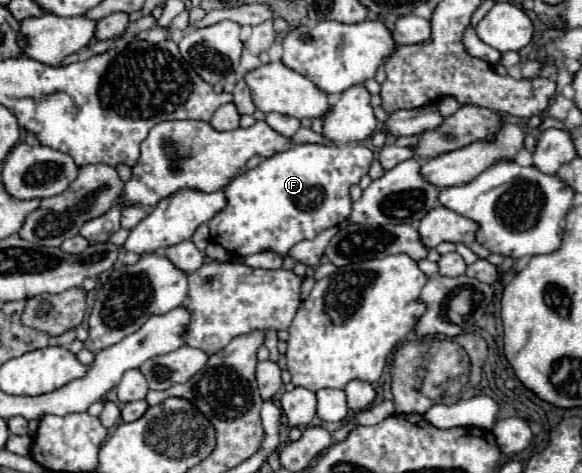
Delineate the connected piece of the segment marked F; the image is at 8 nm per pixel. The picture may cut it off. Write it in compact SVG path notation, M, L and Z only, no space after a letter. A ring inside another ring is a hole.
M297 143L297 145L293 145L289 151L277 153L277 155L273 155L273 157L261 161L255 169L249 169L247 173L237 175L237 177L227 185L227 189L225 189L227 207L225 207L223 211L219 211L219 213L207 223L209 229L211 229L211 241L223 245L231 255L241 255L241 257L245 257L245 255L253 255L253 253L261 253L261 251L267 251L267 249L269 249L269 251L275 251L275 253L279 253L279 255L285 257L285 255L287 255L287 249L291 249L291 245L295 245L295 243L299 243L299 241L303 241L303 239L315 239L323 229L335 227L339 221L343 221L343 219L347 219L347 217L351 215L351 203L353 203L353 201L351 201L349 189L351 189L351 185L357 185L363 175L369 173L369 167L371 167L371 161L373 161L373 159L375 159L375 157L371 155L371 149L367 149L365 145L315 145L315 143Z

